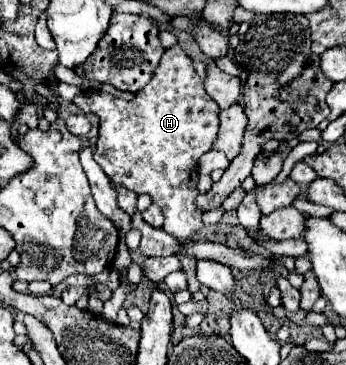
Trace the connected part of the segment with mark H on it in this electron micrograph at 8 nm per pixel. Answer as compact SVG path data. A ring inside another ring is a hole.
M172 46L162 54L152 80L136 92L134 100L126 102L106 92L84 92L80 96L74 96L72 102L82 112L96 114L102 122L98 146L94 148L94 160L100 164L112 184L120 184L136 194L148 194L152 198L152 204L160 206L164 214L164 230L176 238L190 238L204 226L202 214L194 206L194 200L198 196L198 158L212 148L220 120L216 102L212 102L212 98L204 94L202 78L194 72L192 60L180 46Z

